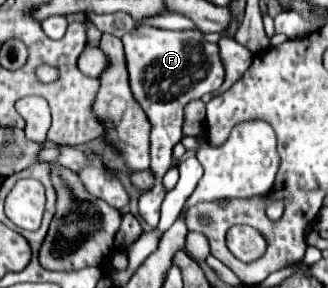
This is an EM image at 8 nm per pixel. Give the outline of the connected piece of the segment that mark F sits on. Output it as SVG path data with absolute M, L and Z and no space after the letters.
M136 27L122 37L126 49L126 67L130 77L130 89L134 99L144 109L150 125L150 169L156 175L152 191L140 195L138 213L146 223L146 229L156 229L160 219L160 205L166 195L162 187L162 175L170 169L172 147L184 137L182 135L182 111L188 101L202 99L204 95L216 93L224 83L224 65L216 43L208 43L200 29L194 31L164 31L156 27Z

